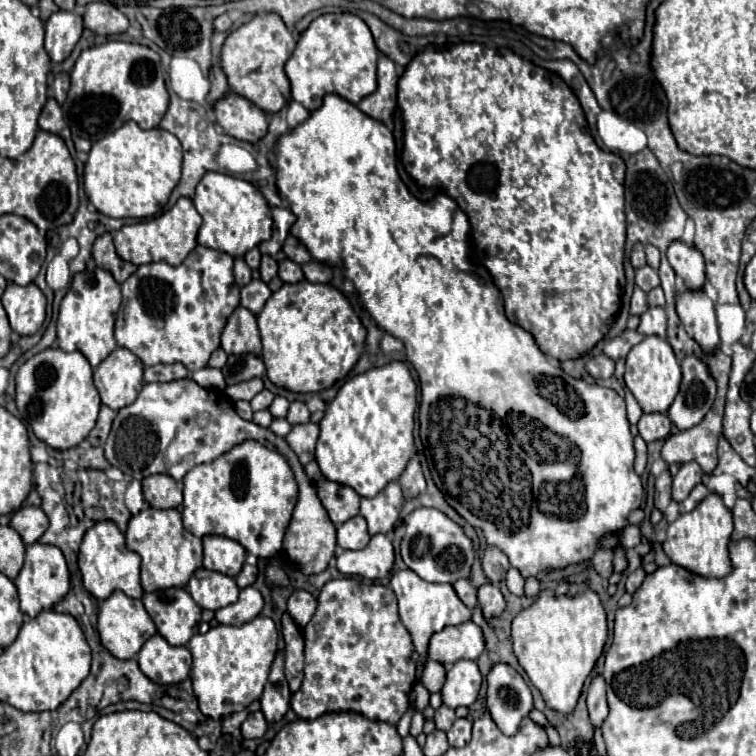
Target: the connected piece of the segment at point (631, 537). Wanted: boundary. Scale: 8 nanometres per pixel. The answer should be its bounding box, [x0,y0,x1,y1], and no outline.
[618,525,641,548]

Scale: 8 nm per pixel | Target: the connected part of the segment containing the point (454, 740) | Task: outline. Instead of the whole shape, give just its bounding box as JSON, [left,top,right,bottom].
[447,719,471,747]

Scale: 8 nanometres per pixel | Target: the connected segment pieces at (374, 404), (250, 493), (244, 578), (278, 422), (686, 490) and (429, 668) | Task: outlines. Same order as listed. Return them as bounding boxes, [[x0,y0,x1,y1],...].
[[315,361,417,497],[183,441,297,559],[237,565,259,589],[269,419,291,439],[673,461,703,503],[419,659,445,693]]

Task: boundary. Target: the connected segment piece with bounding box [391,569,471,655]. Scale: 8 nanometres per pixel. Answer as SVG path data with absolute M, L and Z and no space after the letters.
M405 569L405 571L393 573L391 589L395 591L399 601L399 617L407 627L407 631L411 633L413 645L421 655L427 653L427 643L433 633L441 631L443 627L461 625L471 619L471 609L457 597L455 589L449 583L429 583L429 581L423 581L411 569Z

